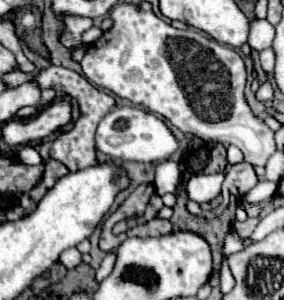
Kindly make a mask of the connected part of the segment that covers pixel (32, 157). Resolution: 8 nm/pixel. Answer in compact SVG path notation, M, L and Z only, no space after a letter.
M23 146L23 148L19 148L19 160L21 160L23 164L41 164L41 162L43 162L41 154L39 154L33 146Z

